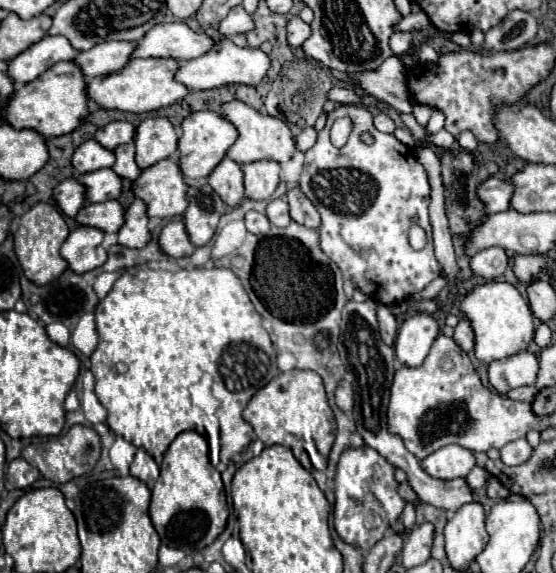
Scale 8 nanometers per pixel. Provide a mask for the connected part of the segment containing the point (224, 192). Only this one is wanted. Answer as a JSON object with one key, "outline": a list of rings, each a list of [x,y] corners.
{"outline":[[[224,158],[212,170],[212,174],[208,176],[208,184],[228,206],[238,206],[240,200],[244,198],[244,182],[242,182],[240,164],[232,162],[230,158]]]}

